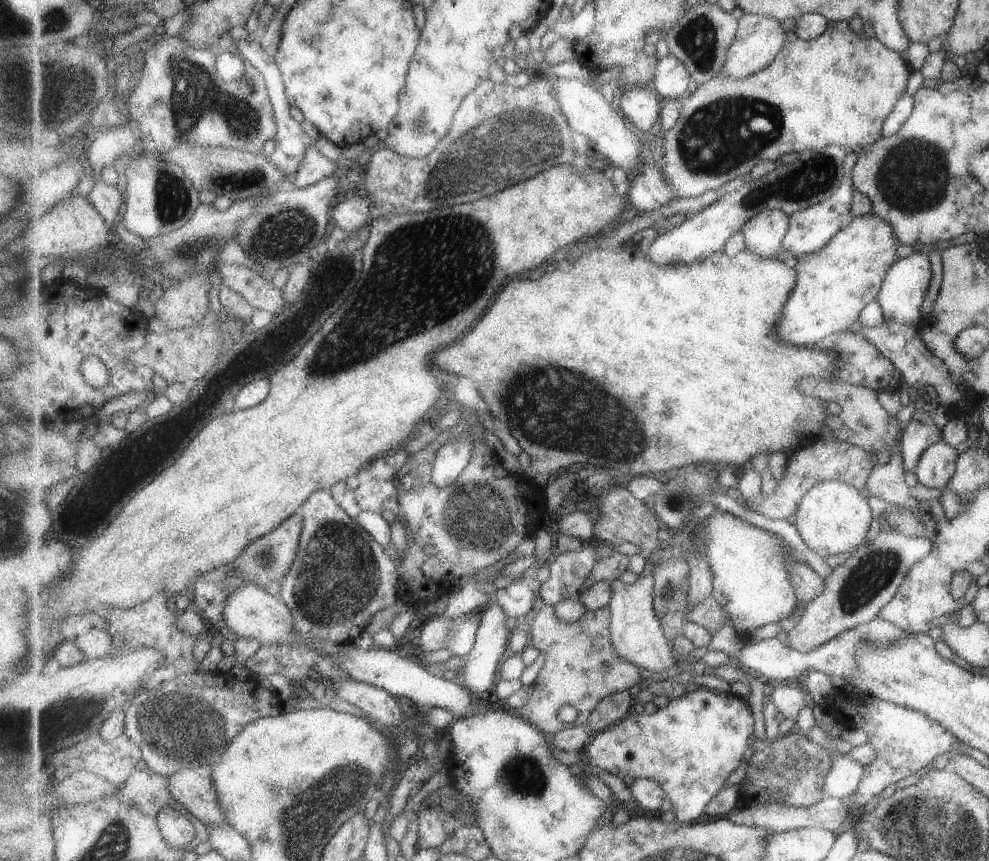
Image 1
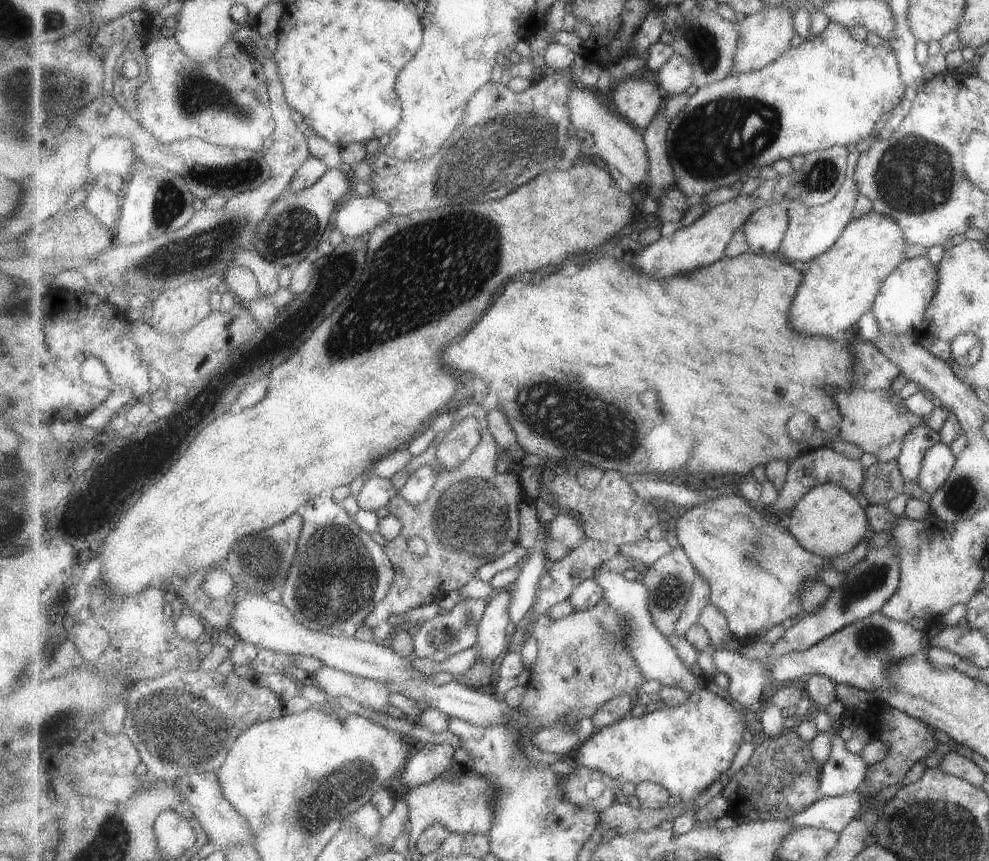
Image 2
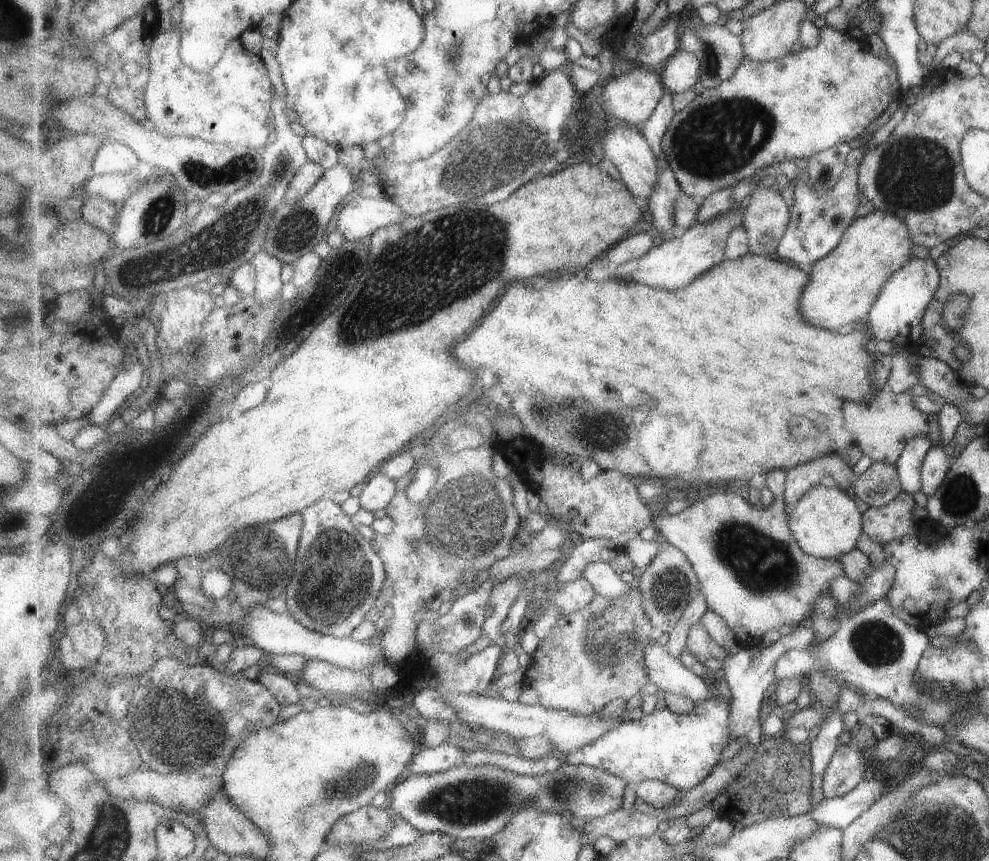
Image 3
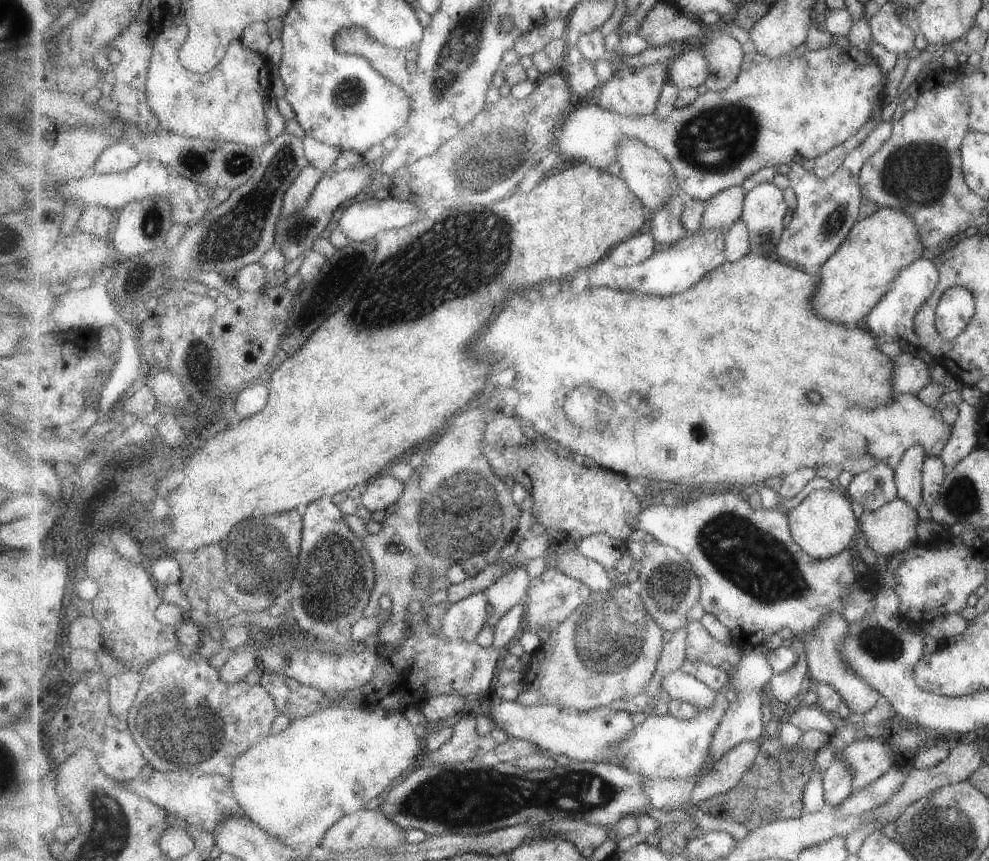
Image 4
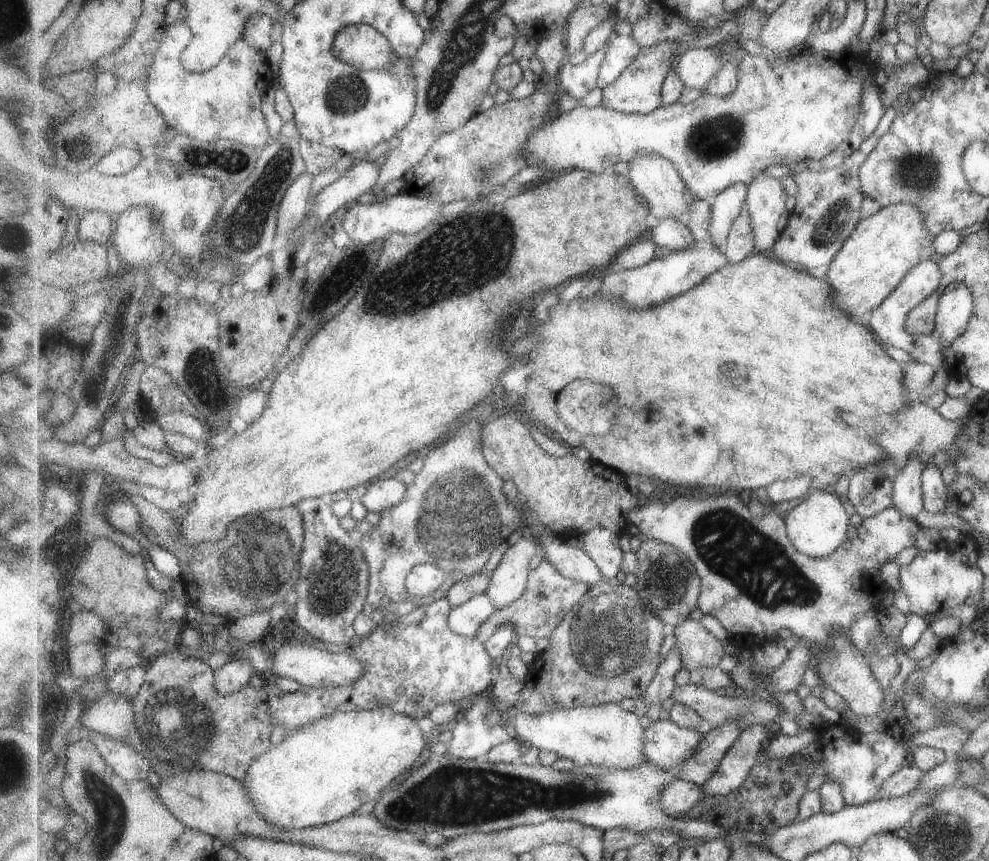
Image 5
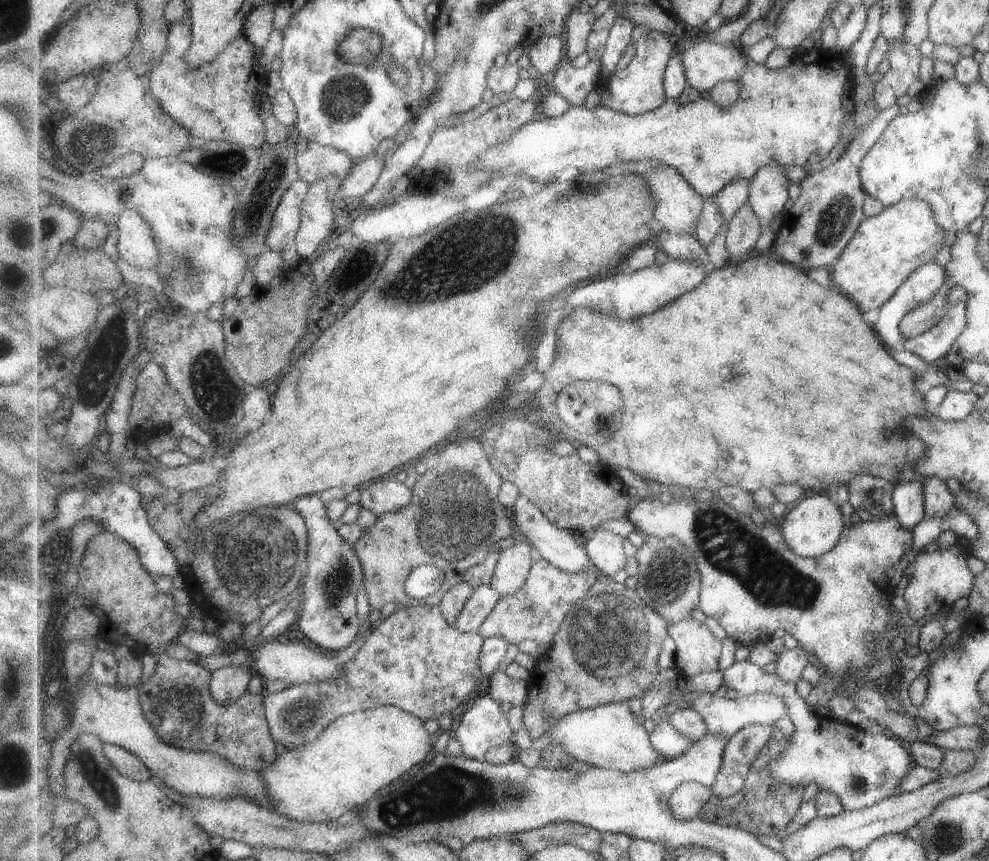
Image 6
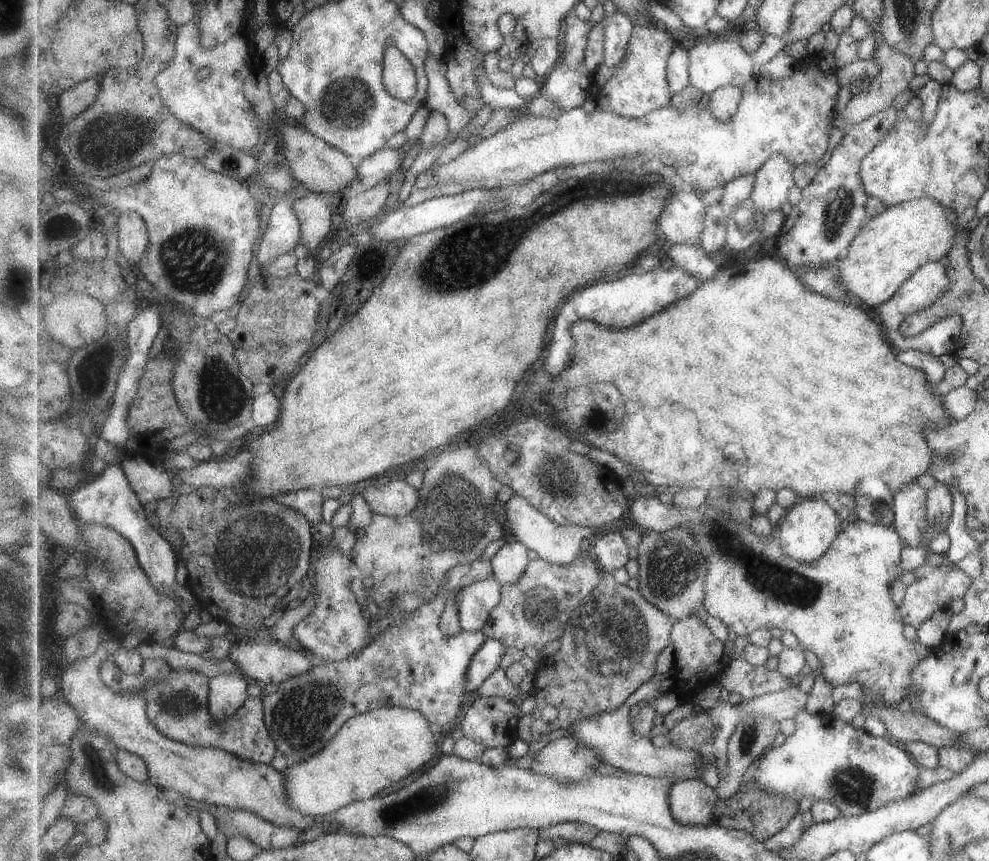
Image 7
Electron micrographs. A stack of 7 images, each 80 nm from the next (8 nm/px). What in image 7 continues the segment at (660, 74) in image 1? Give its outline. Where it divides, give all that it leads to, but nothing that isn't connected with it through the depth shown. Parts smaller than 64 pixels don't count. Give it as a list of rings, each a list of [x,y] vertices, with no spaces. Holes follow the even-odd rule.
[[[723,34],[711,38],[702,37],[696,45],[688,51],[690,58],[690,84],[699,88],[707,97],[719,87],[727,85],[744,88],[746,82],[760,73],[756,60],[749,54],[739,40],[729,40]]]

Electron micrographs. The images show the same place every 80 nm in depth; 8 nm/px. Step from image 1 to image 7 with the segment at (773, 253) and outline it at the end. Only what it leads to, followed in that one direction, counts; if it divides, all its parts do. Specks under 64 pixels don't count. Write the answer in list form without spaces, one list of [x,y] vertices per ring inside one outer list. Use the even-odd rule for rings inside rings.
[[[786,154],[773,155],[759,171],[756,172],[751,198],[756,207],[765,214],[769,211],[779,210],[795,186],[793,170],[796,164],[789,160]]]

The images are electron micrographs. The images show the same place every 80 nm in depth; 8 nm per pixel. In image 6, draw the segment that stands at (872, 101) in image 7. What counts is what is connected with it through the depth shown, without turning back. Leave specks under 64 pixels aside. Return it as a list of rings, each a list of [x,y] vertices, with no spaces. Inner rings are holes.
[[[901,42],[890,43],[884,57],[890,62],[890,67],[883,74],[882,79],[876,82],[873,91],[873,100],[881,110],[893,106],[899,100],[899,96],[903,96],[911,88],[911,84],[919,78],[919,67],[921,66],[922,58],[921,52],[916,46],[910,46]]]

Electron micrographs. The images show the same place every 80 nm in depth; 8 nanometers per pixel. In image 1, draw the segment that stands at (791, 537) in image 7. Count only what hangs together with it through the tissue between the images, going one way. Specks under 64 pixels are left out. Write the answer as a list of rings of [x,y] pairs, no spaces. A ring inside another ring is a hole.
[[[830,480],[816,484],[804,496],[804,499],[800,502],[799,510],[793,516],[791,522],[806,546],[825,560],[831,557],[832,554],[851,553],[857,547],[863,545],[863,542],[872,536],[869,532],[871,530],[871,520],[873,520],[873,512],[871,512],[871,506],[869,506],[867,498],[863,498],[861,490],[845,481]]]

